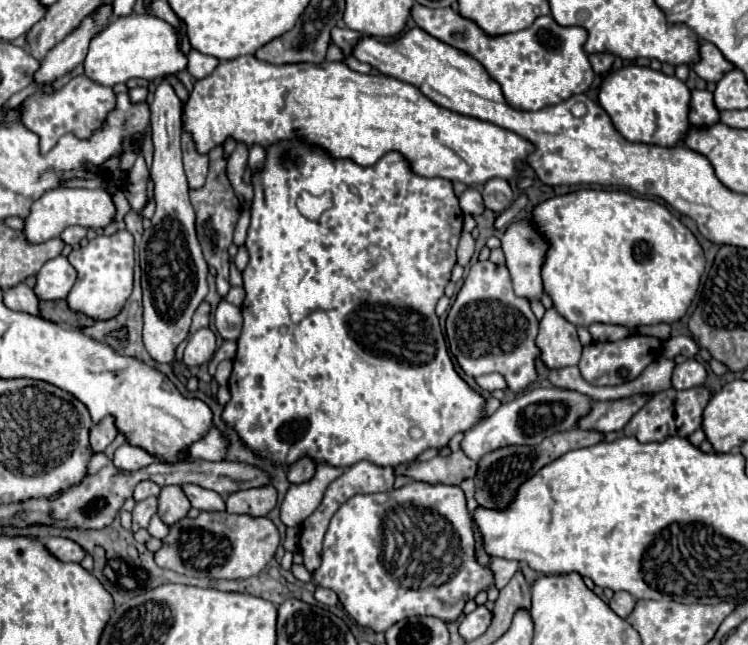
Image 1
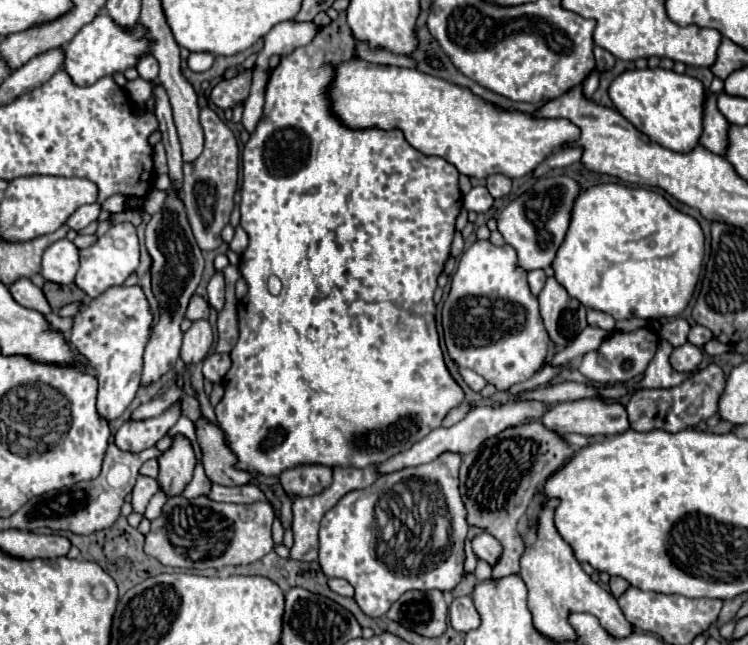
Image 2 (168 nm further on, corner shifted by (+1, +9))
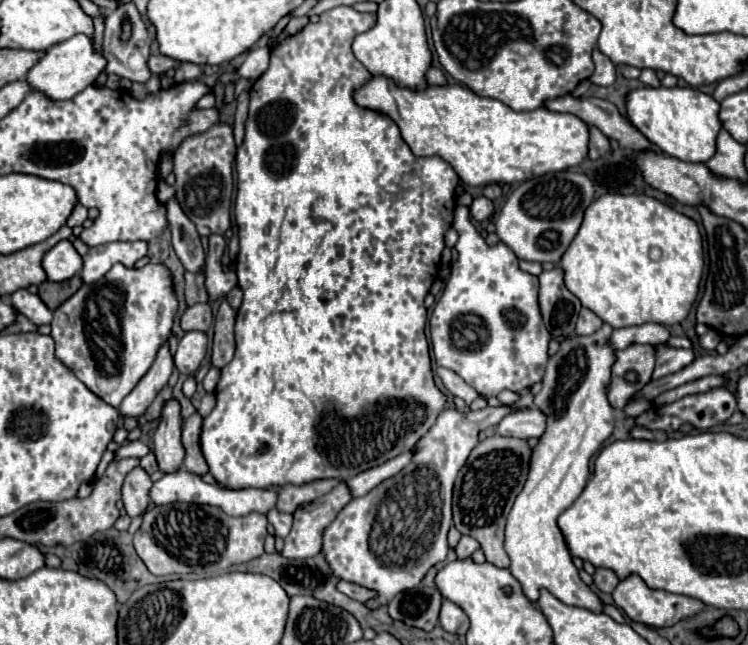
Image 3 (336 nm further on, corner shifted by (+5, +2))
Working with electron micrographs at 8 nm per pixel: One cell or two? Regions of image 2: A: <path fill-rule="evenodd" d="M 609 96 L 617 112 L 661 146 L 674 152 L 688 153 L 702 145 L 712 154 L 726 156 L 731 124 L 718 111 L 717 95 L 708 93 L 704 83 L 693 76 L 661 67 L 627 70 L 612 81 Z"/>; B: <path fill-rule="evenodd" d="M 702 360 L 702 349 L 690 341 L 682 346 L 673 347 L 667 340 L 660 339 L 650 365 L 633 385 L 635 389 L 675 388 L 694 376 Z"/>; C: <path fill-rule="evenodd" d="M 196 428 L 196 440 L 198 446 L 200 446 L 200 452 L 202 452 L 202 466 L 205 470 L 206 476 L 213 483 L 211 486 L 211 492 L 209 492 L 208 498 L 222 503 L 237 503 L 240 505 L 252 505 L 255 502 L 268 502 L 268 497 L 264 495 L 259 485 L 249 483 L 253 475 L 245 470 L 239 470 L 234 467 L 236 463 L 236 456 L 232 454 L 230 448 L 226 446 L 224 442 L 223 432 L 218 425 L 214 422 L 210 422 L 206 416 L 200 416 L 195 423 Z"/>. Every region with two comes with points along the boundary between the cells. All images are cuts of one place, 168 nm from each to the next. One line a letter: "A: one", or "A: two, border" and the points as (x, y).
A: two, border (707, 92), (702, 103), (702, 130), (701, 136), (698, 139), (699, 144)
B: two, border (673, 347), (668, 356), (669, 363), (678, 372), (693, 372)
C: two, border (248, 483), (231, 486), (220, 483), (213, 484)

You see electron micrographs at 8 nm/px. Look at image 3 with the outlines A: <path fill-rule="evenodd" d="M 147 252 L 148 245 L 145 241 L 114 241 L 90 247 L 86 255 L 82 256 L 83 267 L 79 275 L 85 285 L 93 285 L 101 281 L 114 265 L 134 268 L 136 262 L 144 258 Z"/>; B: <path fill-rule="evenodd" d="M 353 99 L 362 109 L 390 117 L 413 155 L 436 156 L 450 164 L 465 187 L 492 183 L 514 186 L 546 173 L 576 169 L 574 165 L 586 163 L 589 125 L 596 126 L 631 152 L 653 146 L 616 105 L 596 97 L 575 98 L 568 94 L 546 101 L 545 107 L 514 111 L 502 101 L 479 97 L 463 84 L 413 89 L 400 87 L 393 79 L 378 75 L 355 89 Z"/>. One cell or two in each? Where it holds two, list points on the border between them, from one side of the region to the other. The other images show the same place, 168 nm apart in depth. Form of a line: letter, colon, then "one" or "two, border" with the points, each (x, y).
A: one
B: two, border (544, 107), (557, 112), (571, 112), (589, 124)

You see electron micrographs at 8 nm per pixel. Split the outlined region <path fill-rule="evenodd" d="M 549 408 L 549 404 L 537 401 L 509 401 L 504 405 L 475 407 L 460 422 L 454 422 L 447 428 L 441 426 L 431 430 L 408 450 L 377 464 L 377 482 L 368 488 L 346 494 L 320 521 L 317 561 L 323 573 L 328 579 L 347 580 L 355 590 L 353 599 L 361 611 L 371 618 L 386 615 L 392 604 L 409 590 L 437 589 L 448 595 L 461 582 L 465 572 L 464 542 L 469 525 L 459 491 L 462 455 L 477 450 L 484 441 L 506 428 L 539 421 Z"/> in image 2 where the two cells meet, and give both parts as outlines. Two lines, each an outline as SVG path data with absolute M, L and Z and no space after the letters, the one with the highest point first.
M509 401L504 405L472 408L460 422L454 422L447 428L441 426L438 429L431 430L422 440L418 440L418 442L410 446L408 450L403 450L401 453L395 454L394 457L386 459L385 462L377 464L377 473L379 476L382 476L383 474L397 472L398 470L402 470L402 468L427 464L428 462L433 462L440 454L446 452L461 455L468 454L472 450L477 450L478 446L481 446L488 438L502 433L502 430L506 430L506 428L539 421L549 408L549 404L537 401Z
M446 452L440 454L433 462L421 464L420 466L402 468L402 470L391 472L390 474L383 474L377 478L377 482L374 482L372 486L368 486L368 488L362 490L354 490L346 494L346 496L338 501L338 505L330 508L324 514L319 527L319 557L317 559L319 566L321 566L323 573L328 576L328 579L342 578L354 587L355 593L353 594L353 599L356 600L355 602L358 603L361 611L365 615L368 615L368 617L378 618L386 615L392 604L402 594L409 592L409 590L426 591L437 589L448 595L449 591L453 590L461 582L461 576L465 572L464 563L466 555L464 553L464 542L469 529L466 520L466 507L462 503L459 491L459 468L461 463L461 454Z

